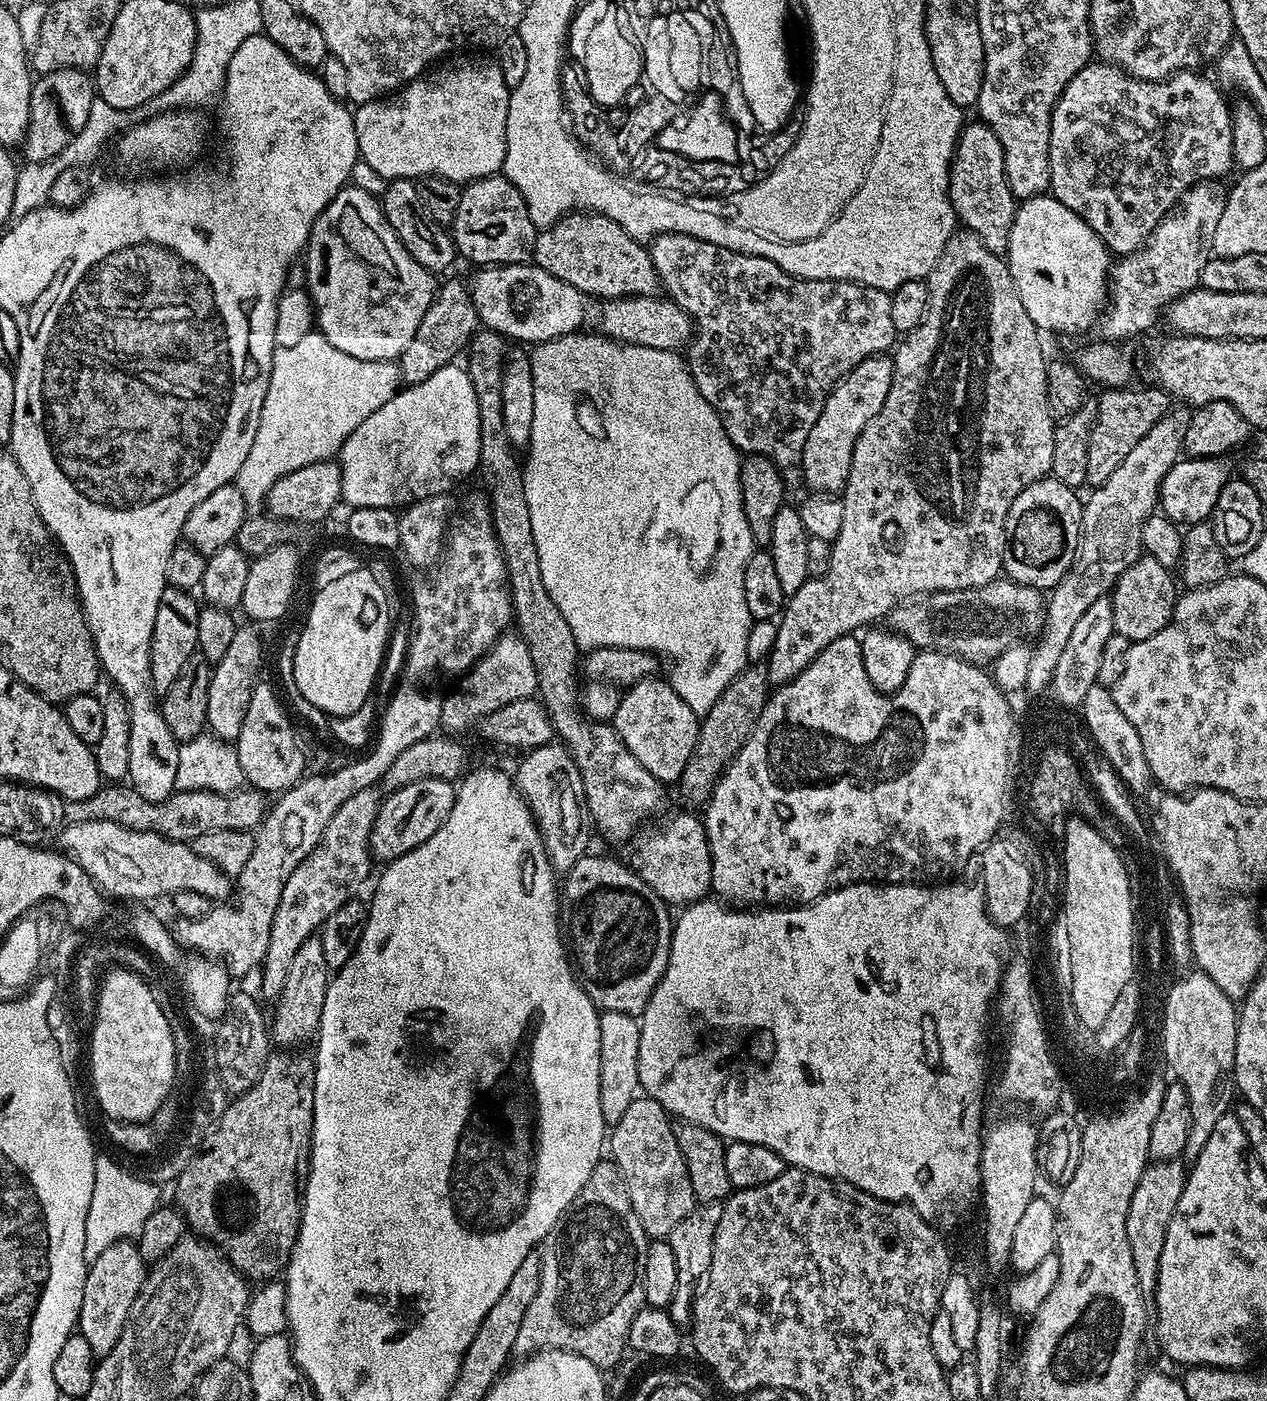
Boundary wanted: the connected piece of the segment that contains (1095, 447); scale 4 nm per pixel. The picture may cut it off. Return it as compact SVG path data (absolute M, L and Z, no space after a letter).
M1136 387L1109 388L1101 391L1101 396L1096 400L1096 421L1090 434L1090 446L1086 450L1086 478L1089 485L1106 482L1106 478L1110 478L1110 474L1122 466L1126 454L1130 454L1130 450L1134 450L1134 446L1146 438L1150 426L1154 426L1154 422L1169 411L1170 397L1163 388Z

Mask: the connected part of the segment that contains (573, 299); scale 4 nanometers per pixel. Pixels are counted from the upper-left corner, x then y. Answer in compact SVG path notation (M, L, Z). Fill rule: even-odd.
M534 262L527 264L494 264L475 269L470 291L477 321L491 332L509 341L521 340L524 346L535 346L559 336L579 333L588 316L589 297L574 286L554 278Z

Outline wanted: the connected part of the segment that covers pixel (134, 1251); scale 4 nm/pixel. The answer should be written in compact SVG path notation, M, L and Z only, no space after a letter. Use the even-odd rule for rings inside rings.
M131 1240L114 1242L114 1246L102 1250L102 1254L98 1254L98 1258L89 1263L78 1335L90 1342L90 1350L97 1358L108 1356L110 1350L114 1350L118 1338L122 1338L126 1318L134 1306L134 1298L142 1290L145 1275L146 1261L140 1253L139 1243Z

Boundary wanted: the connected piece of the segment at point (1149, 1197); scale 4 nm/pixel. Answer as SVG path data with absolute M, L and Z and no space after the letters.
M1183 1159L1158 1160L1149 1163L1142 1178L1138 1178L1138 1186L1134 1186L1134 1198L1130 1198L1130 1210L1126 1214L1126 1238L1130 1242L1130 1258L1134 1258L1134 1274L1138 1274L1138 1286L1145 1294L1156 1291L1158 1262L1162 1258L1162 1246L1166 1243L1166 1226L1170 1226L1170 1218L1174 1214L1174 1206L1178 1206L1178 1198L1182 1198L1185 1179L1186 1164Z

